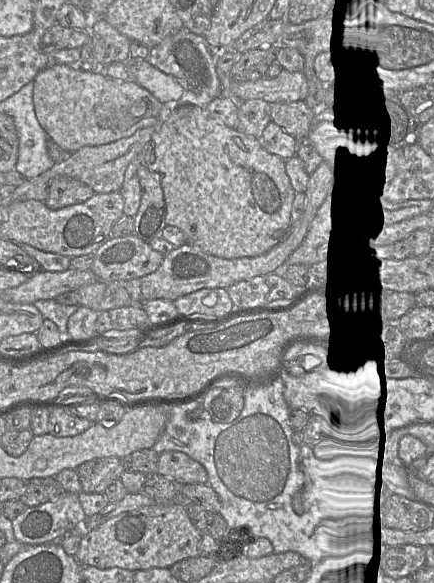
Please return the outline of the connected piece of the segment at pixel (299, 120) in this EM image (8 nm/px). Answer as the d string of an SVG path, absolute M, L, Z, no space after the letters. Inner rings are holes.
M304 101L274 103L271 105L271 121L280 126L297 141L306 140L317 115Z

